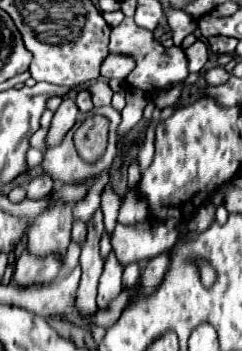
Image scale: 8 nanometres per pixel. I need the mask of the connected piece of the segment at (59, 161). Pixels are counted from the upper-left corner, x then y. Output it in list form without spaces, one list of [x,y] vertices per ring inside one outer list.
[[[111,105],[93,109],[93,113],[105,115],[109,119],[109,143],[105,153],[95,163],[85,163],[77,155],[73,145],[73,133],[81,123],[79,119],[77,125],[65,135],[63,143],[57,145],[57,149],[47,149],[43,153],[43,163],[41,163],[43,173],[47,173],[59,183],[69,183],[69,181],[81,181],[81,177],[93,177],[93,173],[101,173],[113,163],[113,157],[117,155],[117,125],[121,123],[121,115]]]

